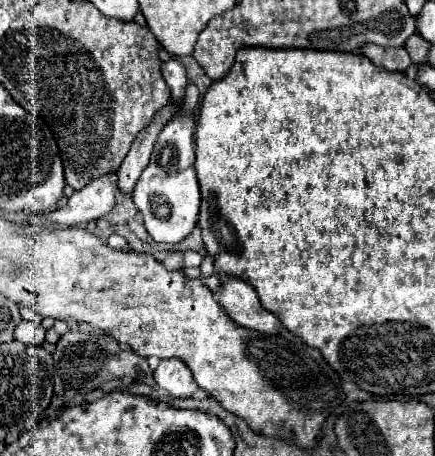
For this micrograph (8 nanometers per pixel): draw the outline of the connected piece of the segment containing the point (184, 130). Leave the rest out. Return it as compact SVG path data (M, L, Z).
M169 60L163 62L163 78L169 82L171 88L171 102L177 104L177 110L169 122L165 122L163 130L159 132L151 162L147 168L141 172L135 192L133 192L133 202L137 210L143 214L145 220L145 230L155 242L165 242L165 244L177 244L185 240L197 222L197 212L199 212L199 182L195 176L195 146L191 148L191 138L193 138L193 128L195 120L193 116L183 110L183 100L185 100L185 86L187 86L187 68L179 60Z

